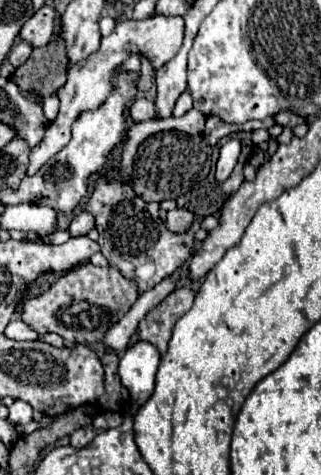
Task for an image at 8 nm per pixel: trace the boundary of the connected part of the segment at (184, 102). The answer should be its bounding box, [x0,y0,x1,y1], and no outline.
[173,92,193,116]

